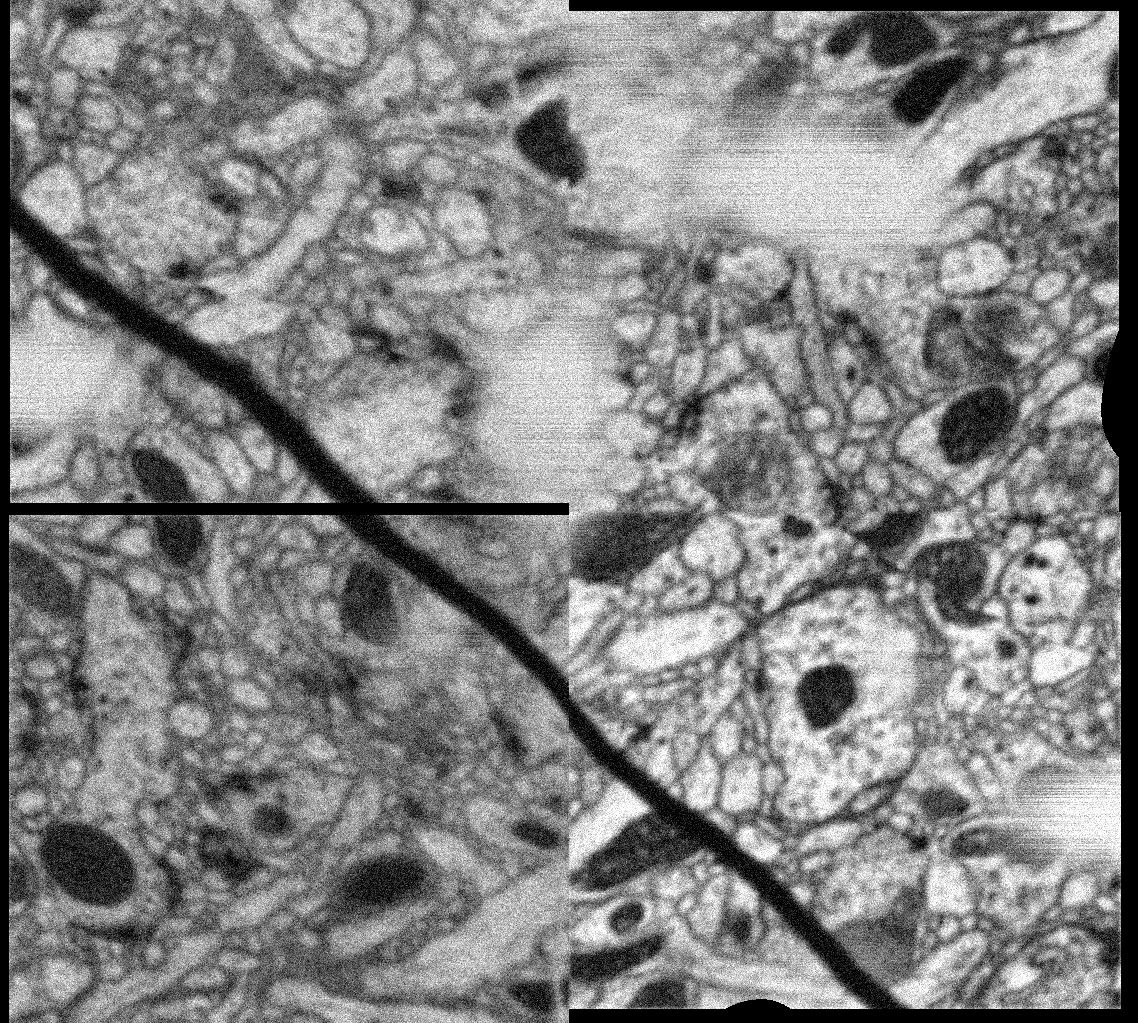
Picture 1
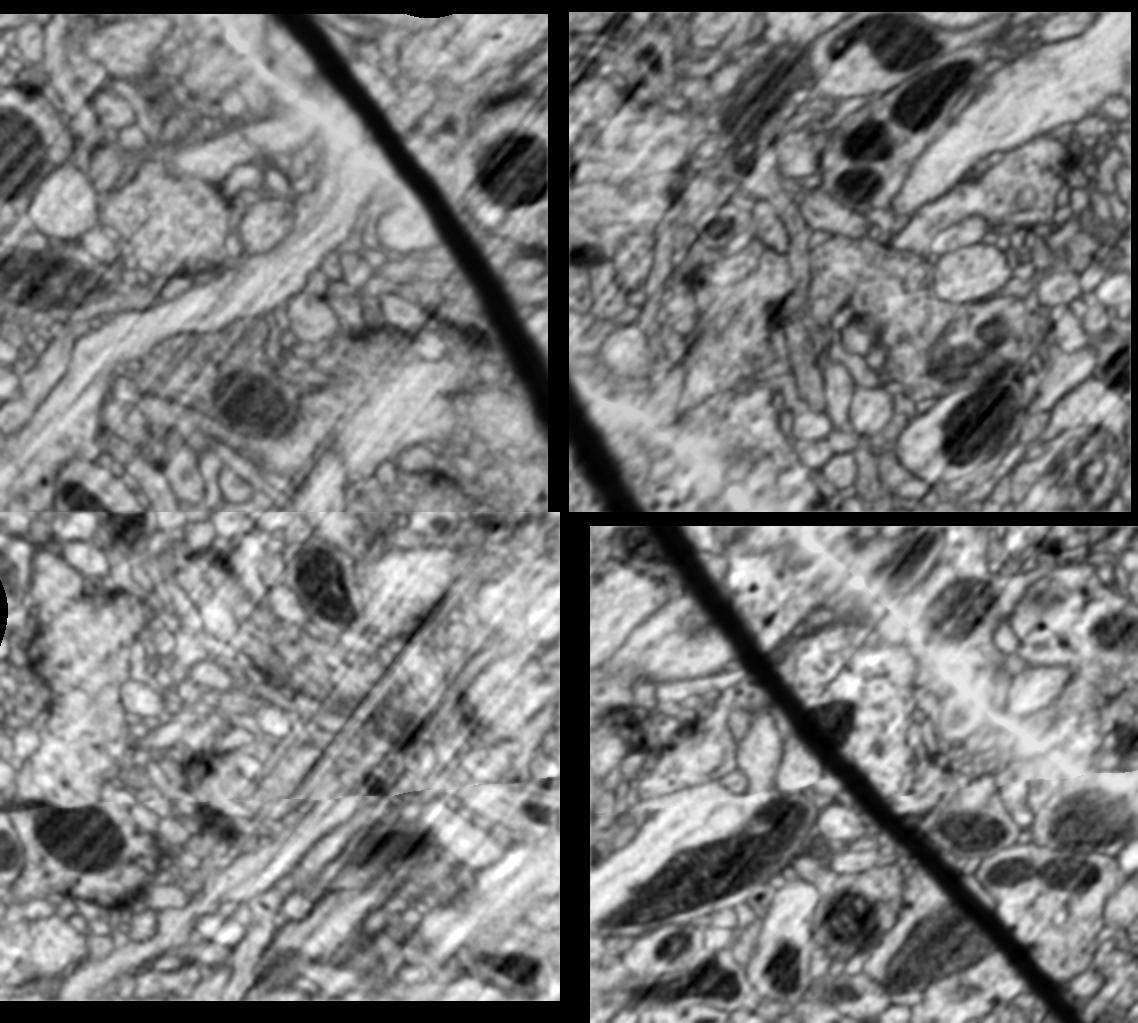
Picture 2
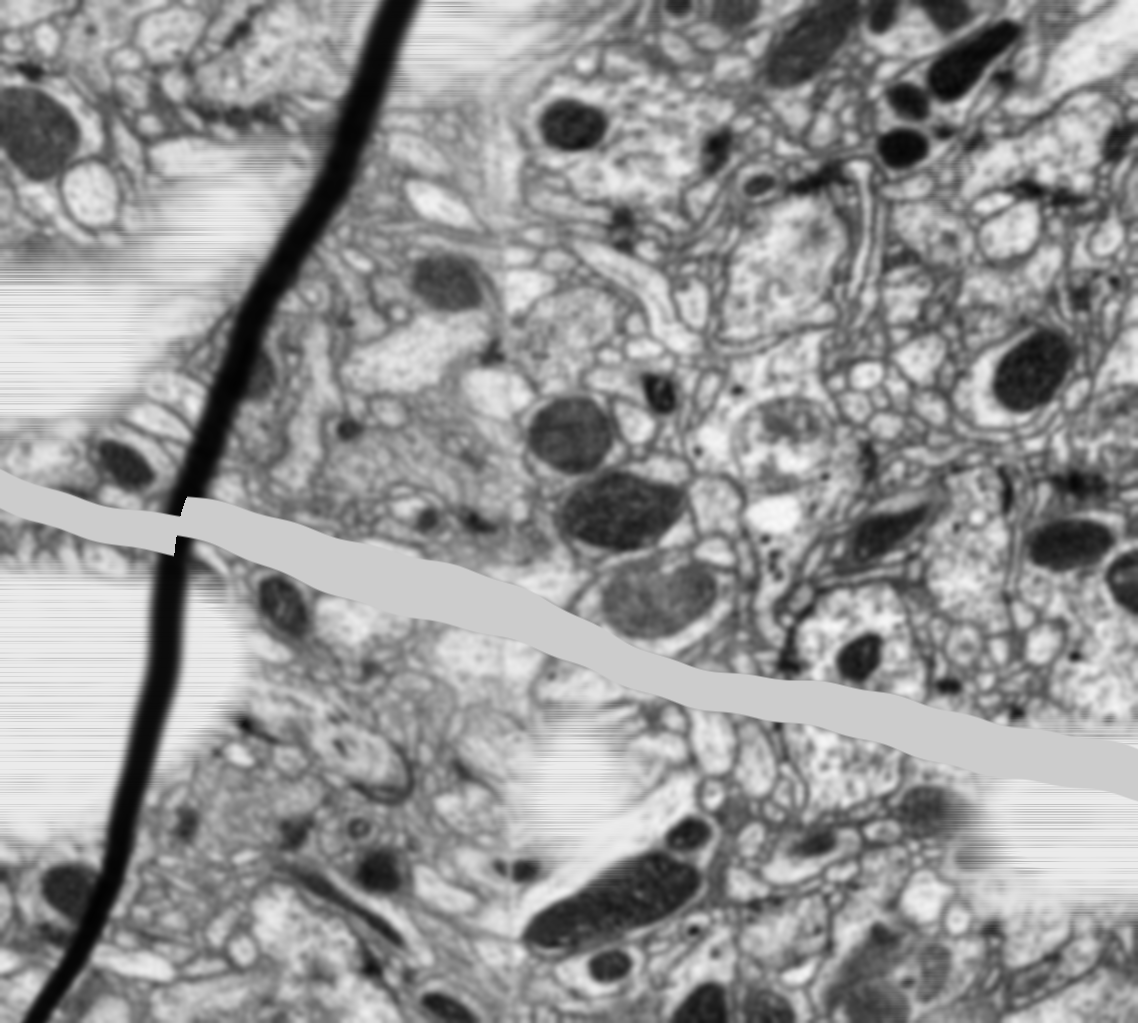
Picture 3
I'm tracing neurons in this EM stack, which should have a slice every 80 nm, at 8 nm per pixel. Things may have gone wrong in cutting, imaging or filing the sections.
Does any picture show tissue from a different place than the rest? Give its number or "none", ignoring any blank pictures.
none

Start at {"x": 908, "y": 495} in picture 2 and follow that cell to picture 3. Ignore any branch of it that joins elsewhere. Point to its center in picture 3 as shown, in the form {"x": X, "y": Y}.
{"x": 933, "y": 407}

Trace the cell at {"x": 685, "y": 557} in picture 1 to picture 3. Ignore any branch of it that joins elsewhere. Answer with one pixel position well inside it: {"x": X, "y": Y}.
{"x": 718, "y": 504}

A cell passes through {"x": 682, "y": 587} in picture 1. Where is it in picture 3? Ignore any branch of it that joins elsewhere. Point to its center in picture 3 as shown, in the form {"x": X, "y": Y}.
{"x": 719, "y": 552}

